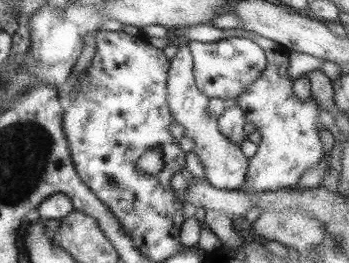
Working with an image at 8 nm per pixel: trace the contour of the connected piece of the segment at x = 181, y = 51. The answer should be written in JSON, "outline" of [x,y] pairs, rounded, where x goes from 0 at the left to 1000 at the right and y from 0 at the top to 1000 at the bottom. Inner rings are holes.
{"outline":[[[524,156],[510,175],[510,205],[490,228],[481,270],[481,403],[504,471],[527,479],[527,521],[556,532],[550,574],[567,589],[587,635],[593,688],[619,719],[653,726],[696,722],[711,654],[713,605],[699,593],[688,551],[670,551],[628,498],[622,452],[596,422],[599,369],[567,338],[553,281],[553,213],[542,186],[539,156]]]}

